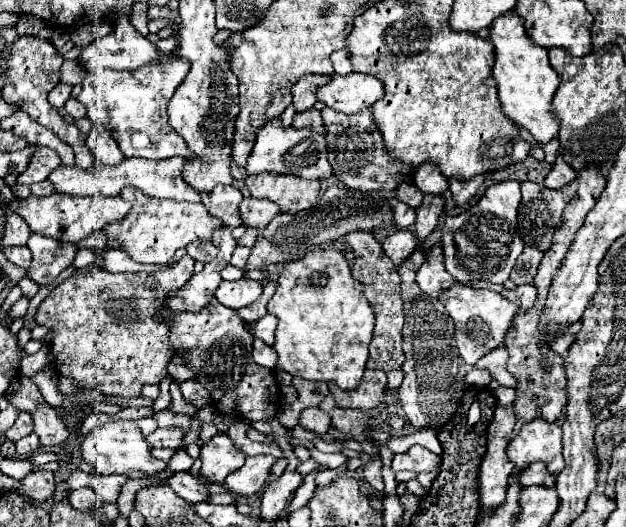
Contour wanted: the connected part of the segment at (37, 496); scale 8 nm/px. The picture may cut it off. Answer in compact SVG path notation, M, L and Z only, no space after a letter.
M36 471L22 479L22 493L30 495L38 503L46 503L56 493L54 475L50 471Z

